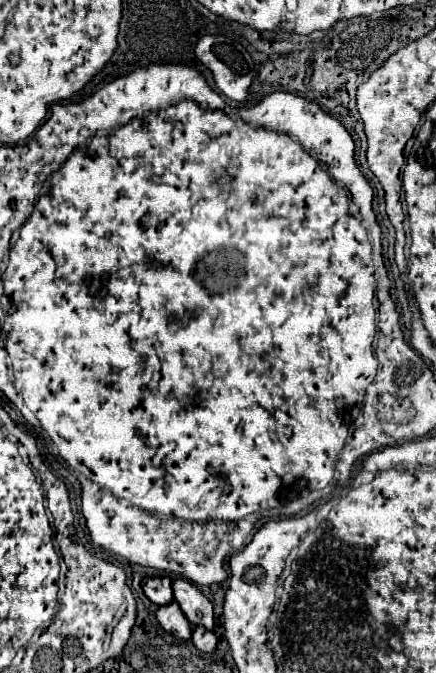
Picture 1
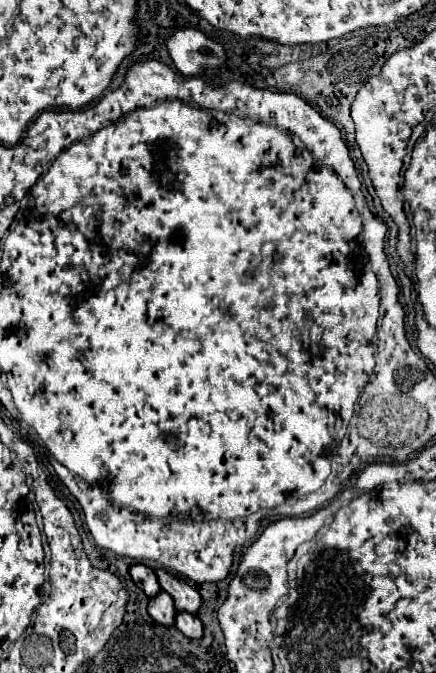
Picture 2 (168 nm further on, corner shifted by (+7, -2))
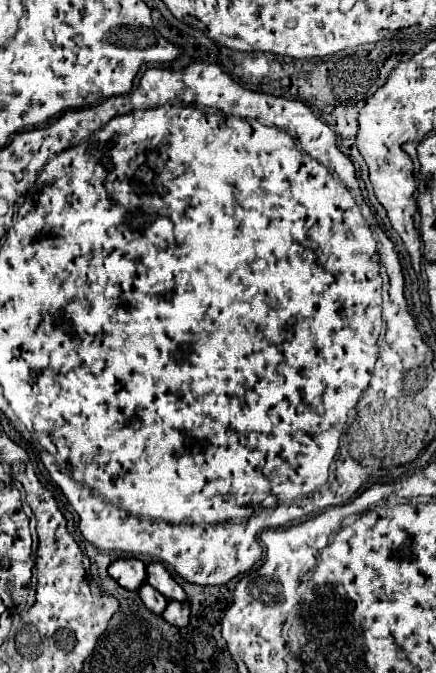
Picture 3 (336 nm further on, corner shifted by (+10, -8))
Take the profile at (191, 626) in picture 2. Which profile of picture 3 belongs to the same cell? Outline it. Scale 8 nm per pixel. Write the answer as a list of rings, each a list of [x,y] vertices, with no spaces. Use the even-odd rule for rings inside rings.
[[[168,601],[162,617],[176,625],[176,627],[186,627],[188,625],[188,619],[190,619],[190,607],[188,607],[188,601],[180,603],[180,601]]]

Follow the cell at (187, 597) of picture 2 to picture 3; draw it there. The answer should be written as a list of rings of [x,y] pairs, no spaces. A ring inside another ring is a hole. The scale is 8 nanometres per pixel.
[[[152,561],[148,563],[146,567],[146,581],[158,589],[166,599],[176,599],[176,601],[186,601],[186,593],[184,589],[174,581],[174,577],[168,573],[168,569],[158,563],[158,561]]]

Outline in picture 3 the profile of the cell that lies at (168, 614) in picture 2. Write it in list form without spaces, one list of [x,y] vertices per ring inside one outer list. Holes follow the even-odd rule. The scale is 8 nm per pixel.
[[[144,583],[144,585],[138,589],[138,595],[140,595],[142,603],[144,603],[152,613],[162,615],[162,611],[164,611],[164,607],[166,607],[168,601],[166,601],[154,587],[148,587],[148,583]]]

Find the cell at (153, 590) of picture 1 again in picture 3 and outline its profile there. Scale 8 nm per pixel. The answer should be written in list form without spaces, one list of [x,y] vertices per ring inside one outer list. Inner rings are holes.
[[[136,557],[112,561],[108,573],[116,583],[120,583],[128,591],[138,591],[138,587],[146,581],[146,565]]]

